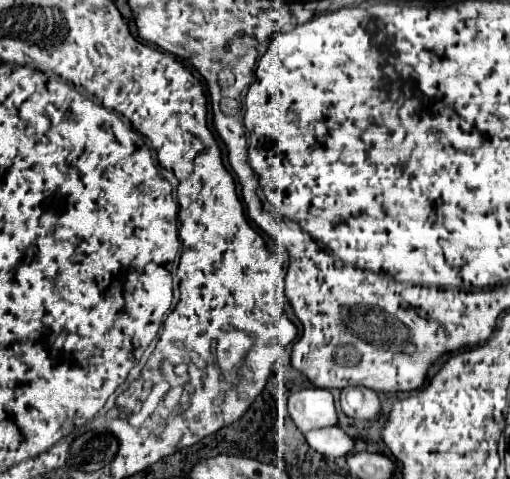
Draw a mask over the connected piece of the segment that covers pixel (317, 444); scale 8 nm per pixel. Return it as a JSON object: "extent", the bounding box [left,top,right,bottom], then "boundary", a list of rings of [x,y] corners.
{"extent":[306,426,354,460],"boundary":[[[338,426],[314,430],[314,432],[306,434],[306,440],[308,440],[310,448],[314,448],[316,452],[320,452],[322,456],[332,458],[332,460],[344,458],[344,456],[352,454],[352,450],[354,450],[354,440]]]}

